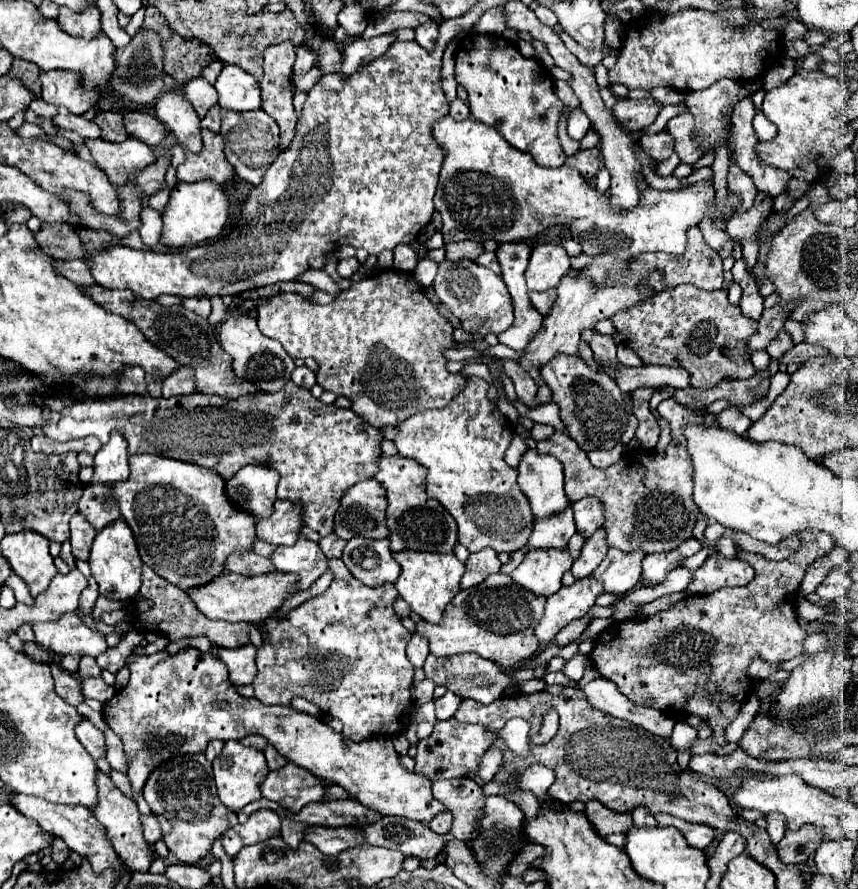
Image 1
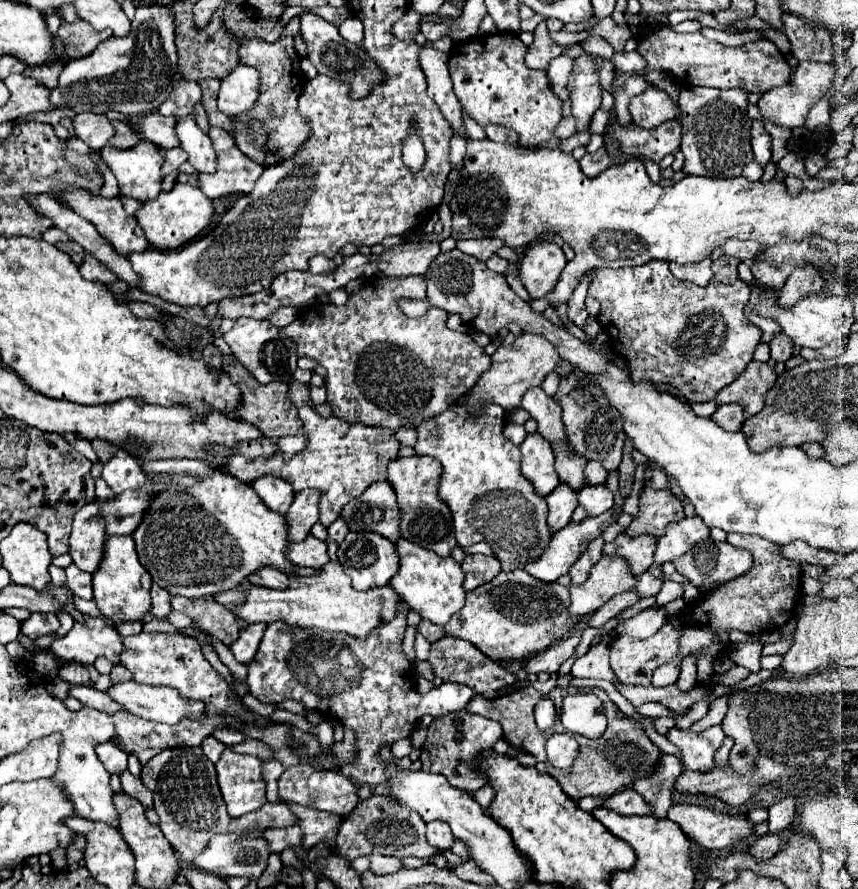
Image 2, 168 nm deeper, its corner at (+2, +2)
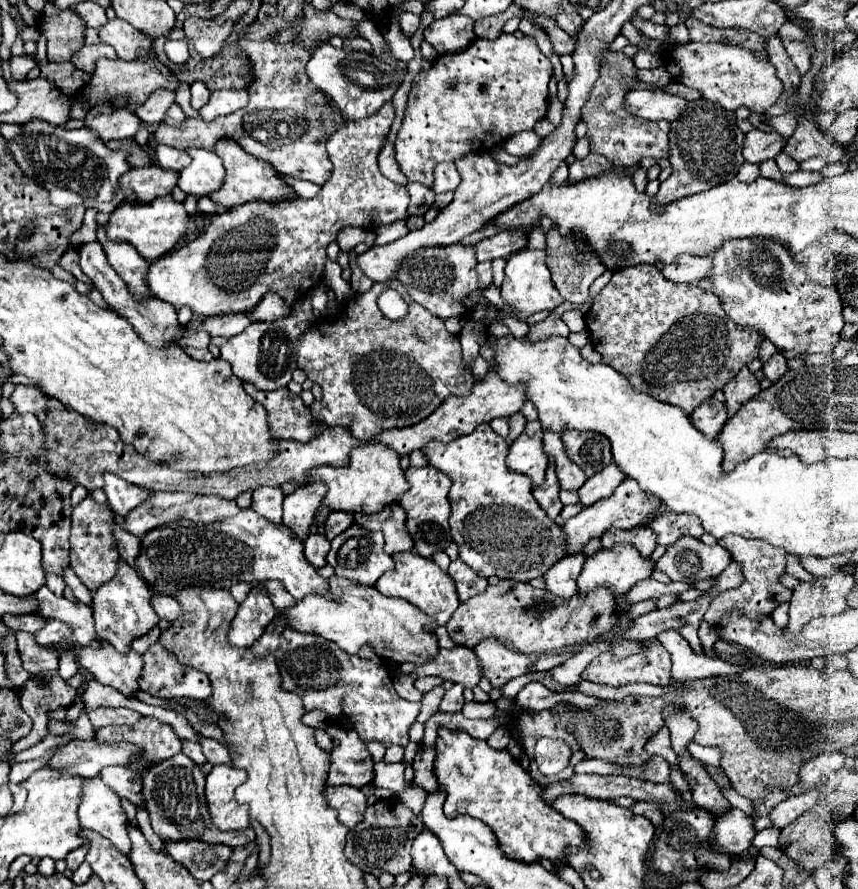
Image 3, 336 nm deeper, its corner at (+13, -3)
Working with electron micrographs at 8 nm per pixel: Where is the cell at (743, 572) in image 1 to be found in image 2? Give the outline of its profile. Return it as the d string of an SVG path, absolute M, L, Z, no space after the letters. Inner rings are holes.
M704 540L674 560L674 566L696 588L718 586L746 574L752 568L752 556L728 542Z

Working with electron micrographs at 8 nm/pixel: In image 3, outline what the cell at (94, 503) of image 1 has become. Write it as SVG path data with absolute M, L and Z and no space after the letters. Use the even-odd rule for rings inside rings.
M153 493L151 499L147 503L143 503L141 507L133 509L127 517L125 517L125 529L133 535L143 535L147 533L147 529L155 529L159 525L177 521L177 519L191 519L191 521L201 521L201 523L209 523L209 521L223 521L223 517L233 517L235 513L239 513L239 507L235 501L227 501L221 497L211 497L211 495L195 495L195 493Z

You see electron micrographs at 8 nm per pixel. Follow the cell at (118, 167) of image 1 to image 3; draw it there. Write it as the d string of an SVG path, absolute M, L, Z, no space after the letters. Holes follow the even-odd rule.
M149 165L143 169L131 169L121 177L121 187L131 187L139 201L149 203L159 197L167 197L177 187L179 173L171 173L159 165Z

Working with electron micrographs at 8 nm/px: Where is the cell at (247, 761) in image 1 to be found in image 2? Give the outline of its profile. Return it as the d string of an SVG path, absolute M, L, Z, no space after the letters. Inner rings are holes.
M226 748L216 764L218 784L232 818L258 810L266 802L262 760Z

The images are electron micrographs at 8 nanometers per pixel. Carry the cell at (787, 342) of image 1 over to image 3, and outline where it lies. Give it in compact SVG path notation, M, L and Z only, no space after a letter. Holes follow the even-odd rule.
M777 353L763 365L763 373L771 383L779 381L779 377L783 377L783 373L787 373L787 359L781 353Z

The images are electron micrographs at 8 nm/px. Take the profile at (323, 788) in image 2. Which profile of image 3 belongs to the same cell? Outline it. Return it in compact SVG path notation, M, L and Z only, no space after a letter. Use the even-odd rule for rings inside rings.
M341 785L341 787L327 787L325 797L329 799L329 805L337 809L339 821L353 829L359 821L363 821L363 813L367 809L367 797L361 789Z

